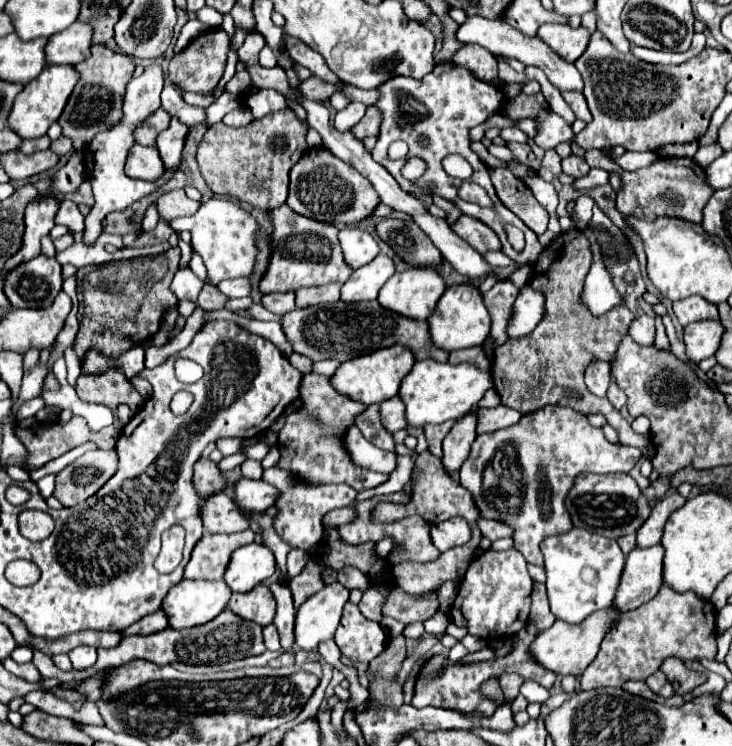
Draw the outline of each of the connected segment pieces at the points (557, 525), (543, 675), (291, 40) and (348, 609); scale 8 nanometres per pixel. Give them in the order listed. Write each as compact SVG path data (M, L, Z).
M545 406L537 412L521 416L521 420L515 426L477 436L471 446L469 458L461 464L459 476L461 476L461 486L465 486L473 494L475 504L481 508L481 516L509 524L515 530L513 534L515 548L525 556L529 564L543 566L539 550L541 540L549 534L567 532L573 526L569 512L565 508L565 498L573 488L575 478L583 472L595 472L595 474L629 472L637 464L639 456L641 452L633 446L615 446L607 442L603 430L593 428L589 420L579 412L573 412L571 408Z
M529 622L521 634L517 636L515 648L509 656L505 658L493 658L489 662L471 662L471 664L451 664L451 660L443 654L435 654L435 656L421 666L417 680L415 680L415 694L411 700L411 706L415 708L425 708L425 706L437 706L437 708L447 708L447 710L459 710L463 714L471 714L477 712L481 716L491 716L495 712L495 702L489 700L483 692L481 692L481 684L489 678L499 678L505 672L515 672L525 680L535 680L545 688L551 688L557 674L555 672L547 672L541 664L537 664L529 652L531 642L537 636L537 628Z
M283 33L283 36L288 53L296 64L308 68L312 75L321 76L327 82L339 82L337 76L333 76L333 72L329 70L329 66L319 53L287 33Z
M347 602L335 632L335 642L349 660L371 662L385 650L387 634L377 622L363 618L355 604Z

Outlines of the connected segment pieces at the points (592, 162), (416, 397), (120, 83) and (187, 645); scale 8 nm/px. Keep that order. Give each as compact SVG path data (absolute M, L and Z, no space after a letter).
M589 150L585 152L585 160L589 166L605 168L609 172L617 172L623 180L623 190L617 194L615 208L621 214L635 214L637 208L641 208L647 214L653 216L677 216L685 218L689 222L701 222L703 208L713 194L713 188L707 184L705 172L691 160L691 158L659 158L651 162L645 168L639 168L635 172L623 172L615 162L611 162L601 150Z
M433 358L415 362L413 370L405 376L401 384L401 398L405 402L405 416L409 426L425 426L425 424L441 424L445 420L459 420L463 418L483 394L493 386L493 378L489 372L479 370L475 364L449 364L437 362Z
M95 44L91 48L91 56L75 66L81 74L81 80L77 82L77 88L73 90L69 104L65 106L59 124L63 128L63 136L73 140L75 150L83 150L97 132L105 128L113 128L123 118L123 100L125 100L125 88L127 82L133 76L135 62L131 56L115 52L103 44Z
M223 610L215 620L201 624L201 626L193 626L193 628L183 628L183 630L175 630L175 628L165 628L161 632L149 634L149 636L125 636L121 640L119 646L115 648L99 648L97 654L97 662L89 668L93 674L103 670L103 668L111 668L111 666L121 666L127 664L131 660L147 660L159 666L171 664L171 662L185 662L185 664L223 664L223 662L231 662L231 660L241 660L247 656L257 656L261 652L265 652L265 644L263 644L263 634L261 634L261 626L249 620L243 620L241 616L233 614L231 610Z

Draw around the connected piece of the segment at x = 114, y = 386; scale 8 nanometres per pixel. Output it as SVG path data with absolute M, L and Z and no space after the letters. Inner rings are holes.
M107 372L105 376L79 376L77 396L83 401L109 407L114 416L113 425L118 430L122 428L117 417L118 405L127 404L134 412L138 412L145 401L131 382L121 376L121 372Z

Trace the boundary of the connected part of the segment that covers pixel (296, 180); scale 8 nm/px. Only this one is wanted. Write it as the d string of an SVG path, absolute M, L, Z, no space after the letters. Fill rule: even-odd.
M323 146L307 150L291 168L287 206L301 216L329 224L359 224L373 214L379 202L381 198L375 192L373 184L353 166L337 160L337 156L333 156Z

